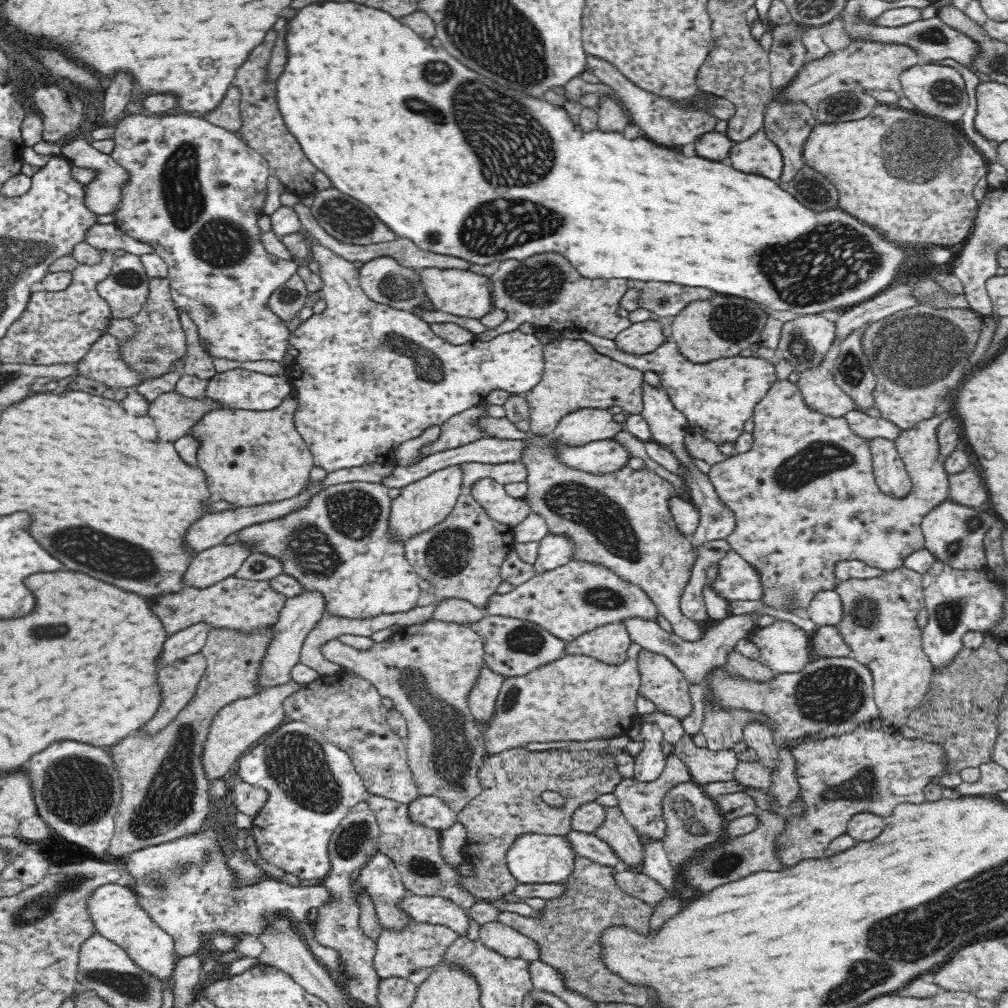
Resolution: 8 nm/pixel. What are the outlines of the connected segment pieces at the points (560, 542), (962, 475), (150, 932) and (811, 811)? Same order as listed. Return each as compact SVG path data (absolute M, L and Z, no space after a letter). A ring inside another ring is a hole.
M549 532L538 544L538 555L533 564L538 574L564 566L575 559L577 544L566 533L562 535Z
M959 472L948 477L948 501L975 509L988 500L984 484L974 472Z
M101 884L86 899L85 909L92 919L94 931L120 945L142 971L160 983L169 981L177 961L176 956L173 956L173 938L148 918L138 906L130 887Z
M880 716L866 720L856 730L847 733L815 739L813 734L805 735L789 749L796 763L794 774L800 787L797 800L803 804L803 811L799 815L790 812L784 828L774 839L774 852L784 867L791 867L805 858L824 857L829 842L845 832L849 820L855 814L871 812L887 818L892 816L899 804L924 803L924 788L928 783L949 772L958 772L952 768L948 770L951 760L940 743L931 743L920 737L905 738L895 727L885 726Z

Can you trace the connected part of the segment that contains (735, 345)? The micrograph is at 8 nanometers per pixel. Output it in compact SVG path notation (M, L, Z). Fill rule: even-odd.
M713 294L709 299L691 300L670 324L672 338L679 344L680 353L694 363L738 356L752 344L760 344L768 322L764 307L748 298Z

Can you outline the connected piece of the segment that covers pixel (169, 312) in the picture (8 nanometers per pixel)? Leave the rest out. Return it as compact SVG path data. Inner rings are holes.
M150 279L149 291L144 306L129 318L133 333L127 339L117 339L120 360L141 376L141 380L152 380L179 370L174 362L186 355L186 335L178 321L177 307L171 297L168 279Z

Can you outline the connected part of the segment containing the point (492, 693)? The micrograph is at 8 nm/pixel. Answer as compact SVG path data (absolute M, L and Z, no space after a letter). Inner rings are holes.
M488 665L480 667L476 682L467 696L468 706L475 721L489 721L505 676L492 671Z

